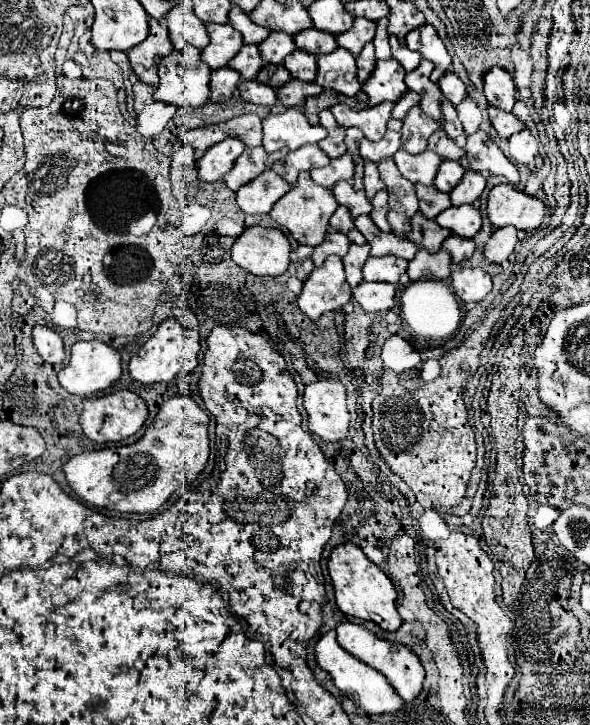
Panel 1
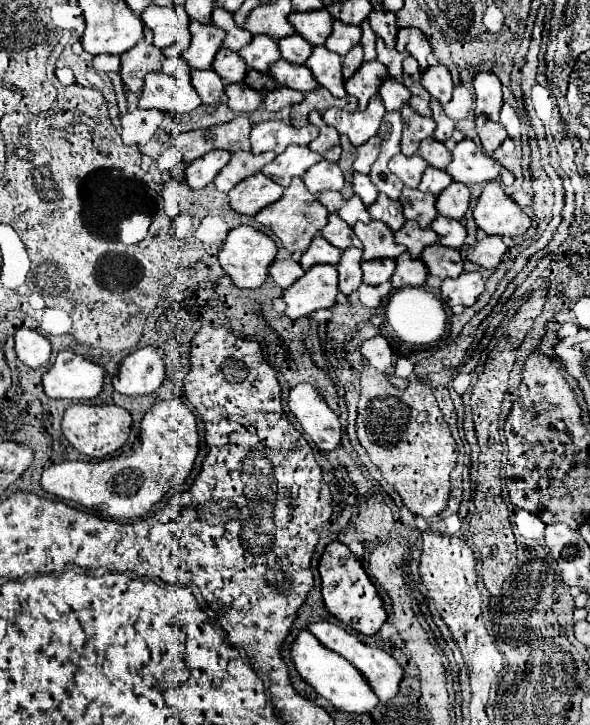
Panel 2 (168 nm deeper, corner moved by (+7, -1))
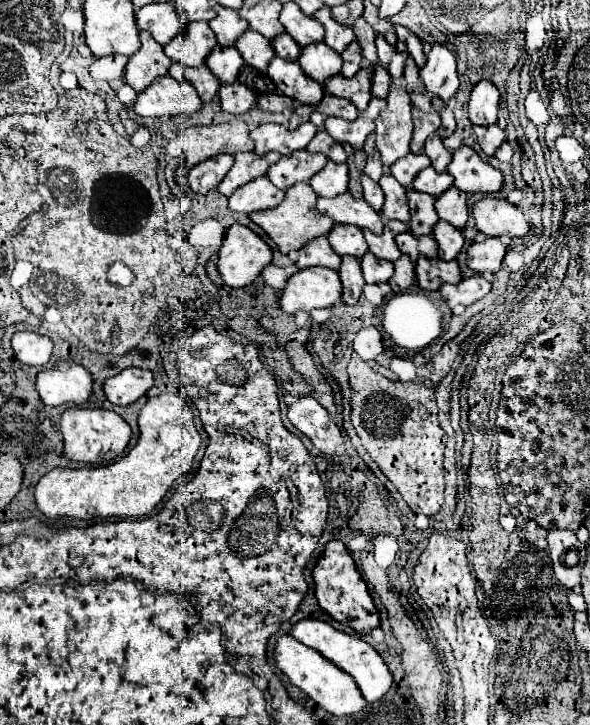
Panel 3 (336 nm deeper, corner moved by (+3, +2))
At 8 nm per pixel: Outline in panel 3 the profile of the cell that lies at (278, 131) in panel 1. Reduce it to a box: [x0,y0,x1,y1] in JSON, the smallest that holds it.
[250,122,316,156]

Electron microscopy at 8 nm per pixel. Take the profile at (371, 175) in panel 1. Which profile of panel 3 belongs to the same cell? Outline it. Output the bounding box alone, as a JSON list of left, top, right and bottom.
[362,176,384,212]

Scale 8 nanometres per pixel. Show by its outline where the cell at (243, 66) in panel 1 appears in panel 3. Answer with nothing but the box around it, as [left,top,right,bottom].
[206,46,244,84]

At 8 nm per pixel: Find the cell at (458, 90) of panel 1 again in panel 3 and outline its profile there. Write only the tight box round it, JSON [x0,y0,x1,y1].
[420,44,458,102]

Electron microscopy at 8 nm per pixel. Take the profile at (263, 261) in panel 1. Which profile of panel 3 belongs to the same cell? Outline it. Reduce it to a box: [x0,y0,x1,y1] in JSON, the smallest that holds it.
[216,224,272,288]

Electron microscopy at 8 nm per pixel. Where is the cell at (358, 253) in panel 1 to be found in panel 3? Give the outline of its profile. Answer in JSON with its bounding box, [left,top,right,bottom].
[338,256,364,306]

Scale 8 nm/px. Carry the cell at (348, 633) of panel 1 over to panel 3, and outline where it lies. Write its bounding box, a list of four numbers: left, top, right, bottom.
[290,620,392,702]

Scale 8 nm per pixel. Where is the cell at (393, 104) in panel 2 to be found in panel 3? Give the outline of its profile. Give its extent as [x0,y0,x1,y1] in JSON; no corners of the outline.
[372,64,392,98]

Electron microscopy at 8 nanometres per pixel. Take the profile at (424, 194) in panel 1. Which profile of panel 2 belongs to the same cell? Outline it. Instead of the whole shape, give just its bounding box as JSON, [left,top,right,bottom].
[400,189,438,227]

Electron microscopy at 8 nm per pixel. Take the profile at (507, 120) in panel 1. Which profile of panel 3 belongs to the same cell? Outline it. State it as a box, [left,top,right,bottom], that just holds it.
[474,124,506,156]

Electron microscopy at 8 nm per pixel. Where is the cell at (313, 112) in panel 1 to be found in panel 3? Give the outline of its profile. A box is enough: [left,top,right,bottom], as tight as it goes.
[288,104,316,130]

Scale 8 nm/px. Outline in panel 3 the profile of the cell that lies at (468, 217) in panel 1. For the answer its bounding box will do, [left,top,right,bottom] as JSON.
[434,220,464,260]

